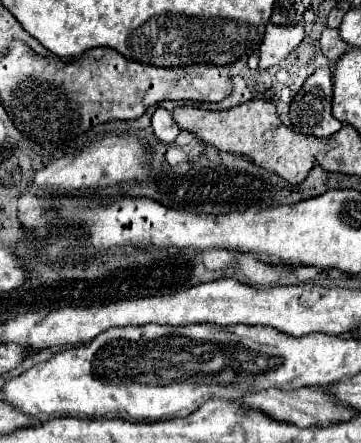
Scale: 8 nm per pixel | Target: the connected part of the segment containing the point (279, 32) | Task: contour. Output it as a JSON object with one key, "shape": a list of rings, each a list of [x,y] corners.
{"shape":[[[269,23],[265,31],[265,39],[259,49],[259,57],[261,57],[259,67],[267,69],[273,65],[279,65],[289,55],[289,51],[293,51],[303,39],[305,39],[303,25],[279,27]]]}

